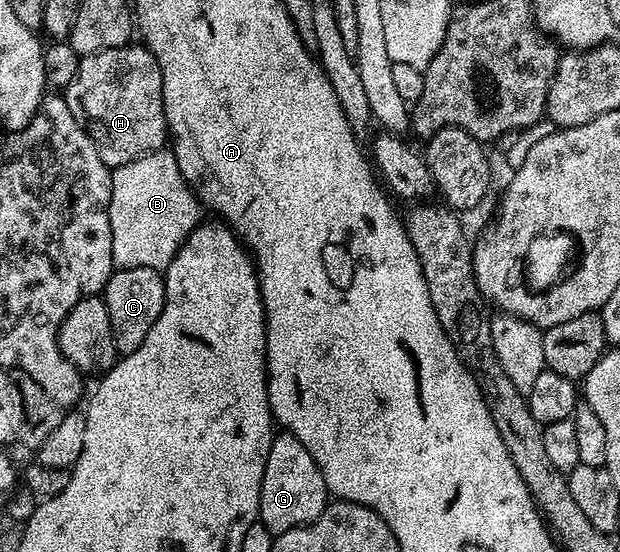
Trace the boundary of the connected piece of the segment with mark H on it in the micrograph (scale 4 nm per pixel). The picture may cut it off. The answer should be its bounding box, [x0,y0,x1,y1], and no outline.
[65,46,169,170]

